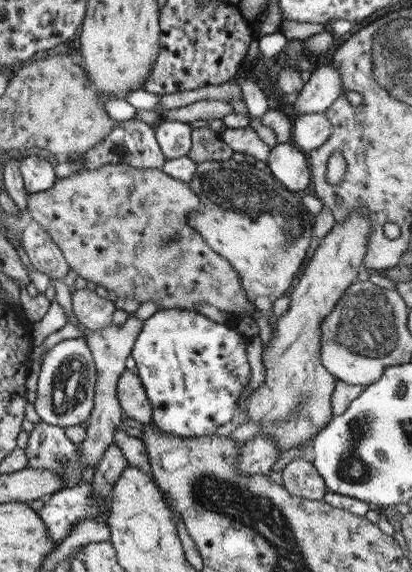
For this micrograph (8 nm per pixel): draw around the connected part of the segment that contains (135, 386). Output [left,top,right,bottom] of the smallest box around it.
[116,369,152,424]

